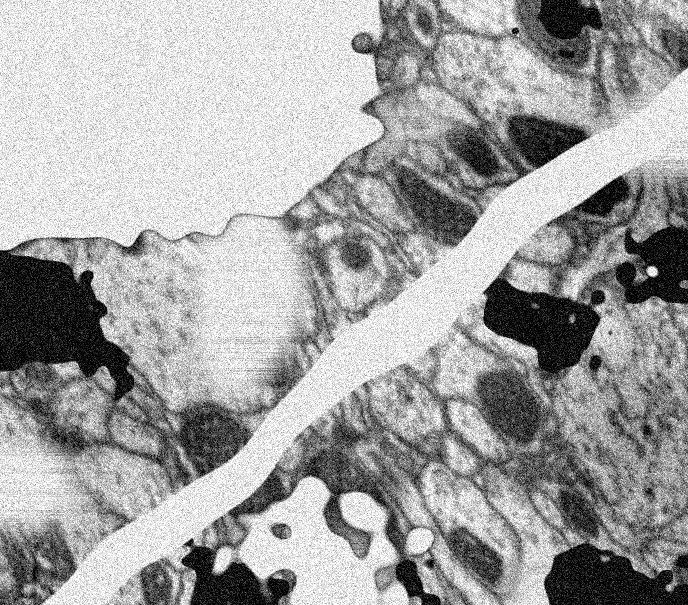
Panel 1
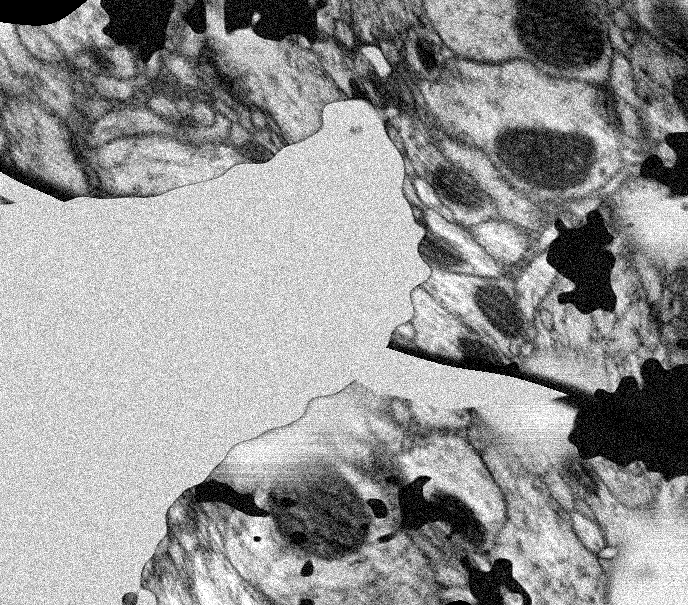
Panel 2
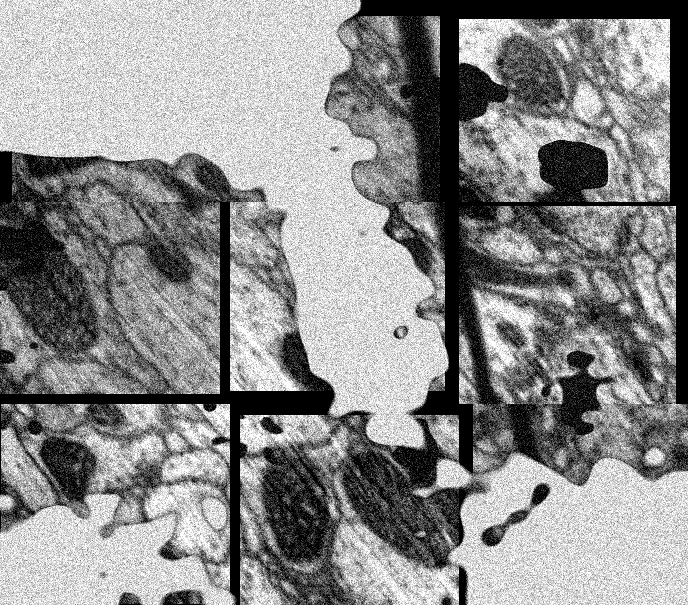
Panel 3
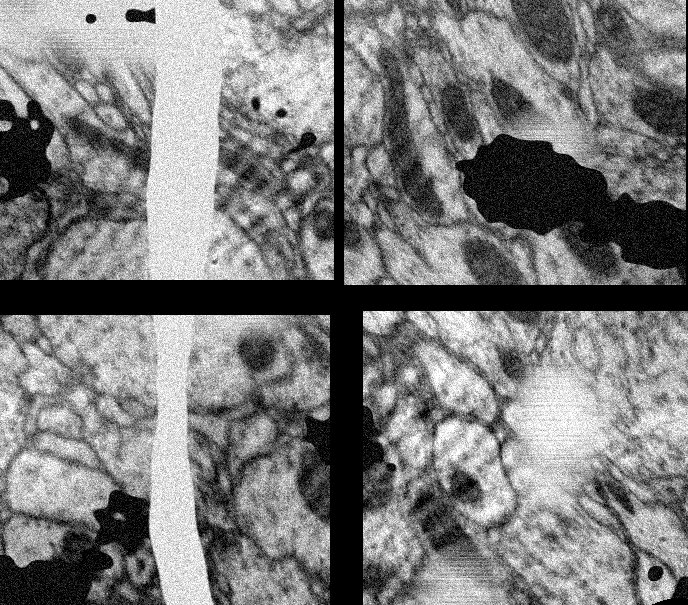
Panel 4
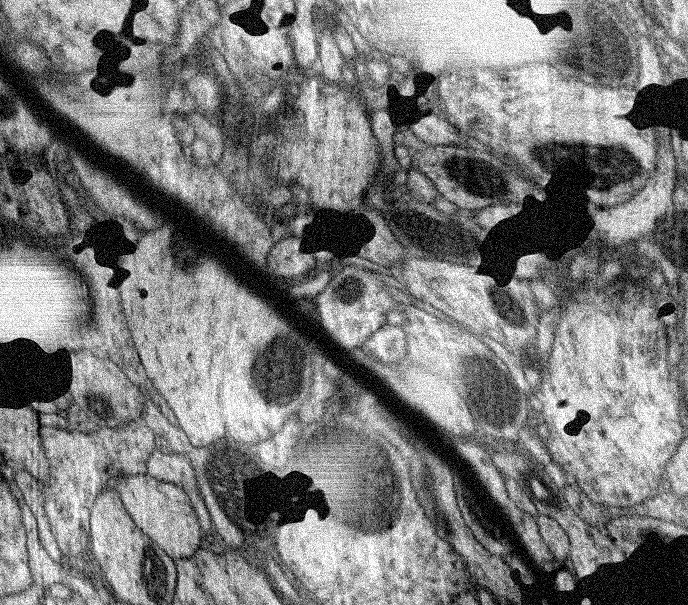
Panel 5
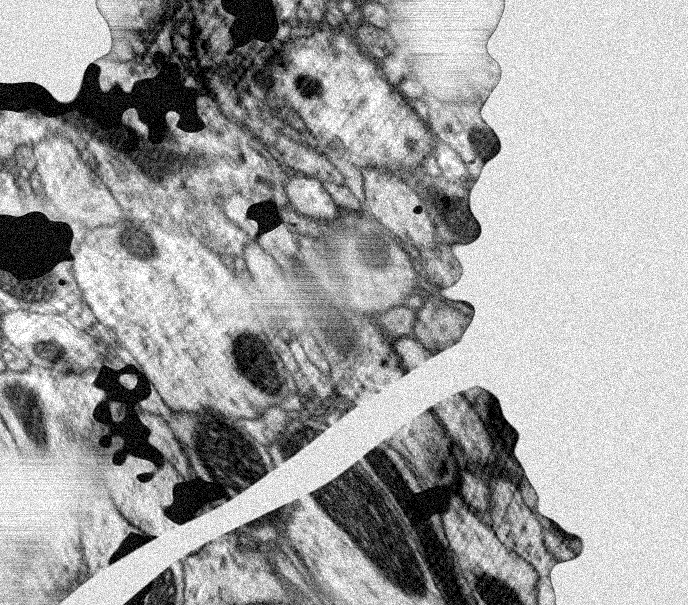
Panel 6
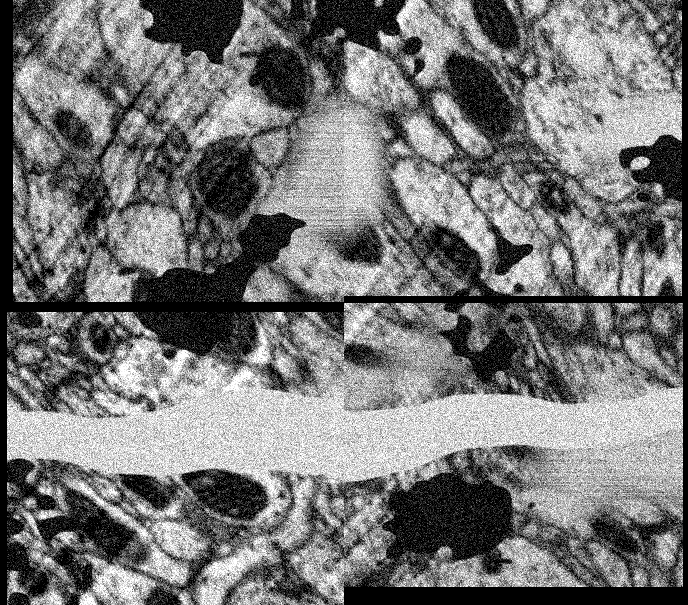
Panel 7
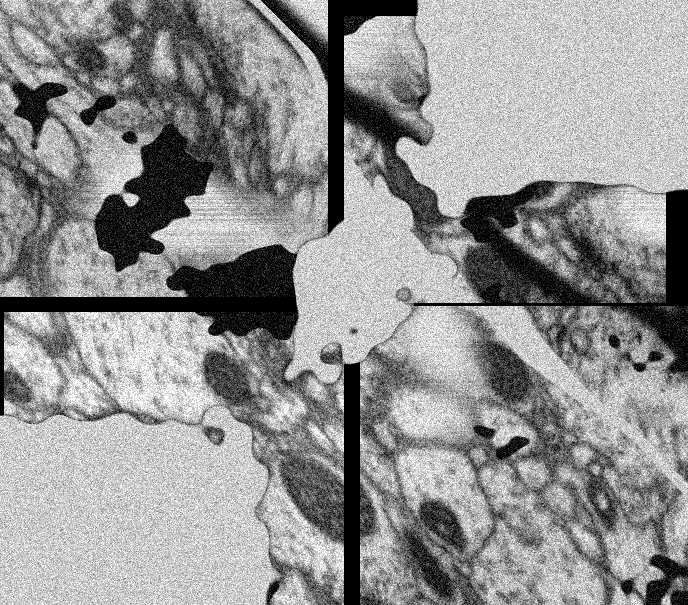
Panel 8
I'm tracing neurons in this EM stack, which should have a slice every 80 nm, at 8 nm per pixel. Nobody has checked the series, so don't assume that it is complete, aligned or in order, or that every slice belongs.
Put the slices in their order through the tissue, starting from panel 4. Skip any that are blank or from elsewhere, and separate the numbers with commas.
4, 8, 2, 7, 1, 5, 6, 3

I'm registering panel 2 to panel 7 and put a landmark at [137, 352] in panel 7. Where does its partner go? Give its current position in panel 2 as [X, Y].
[466, 75]

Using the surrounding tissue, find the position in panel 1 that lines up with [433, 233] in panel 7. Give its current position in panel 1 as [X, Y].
[443, 524]

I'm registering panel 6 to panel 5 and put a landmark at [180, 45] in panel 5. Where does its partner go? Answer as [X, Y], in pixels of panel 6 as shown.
[159, 5]

